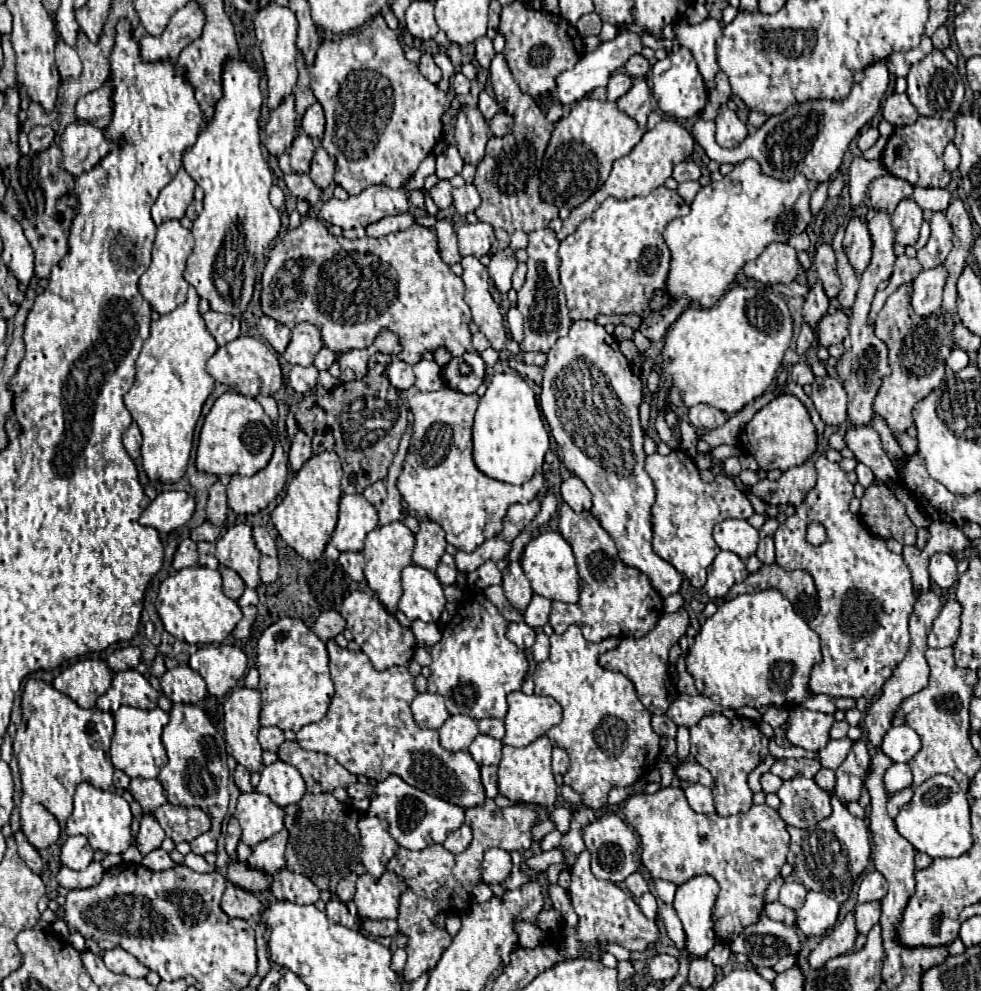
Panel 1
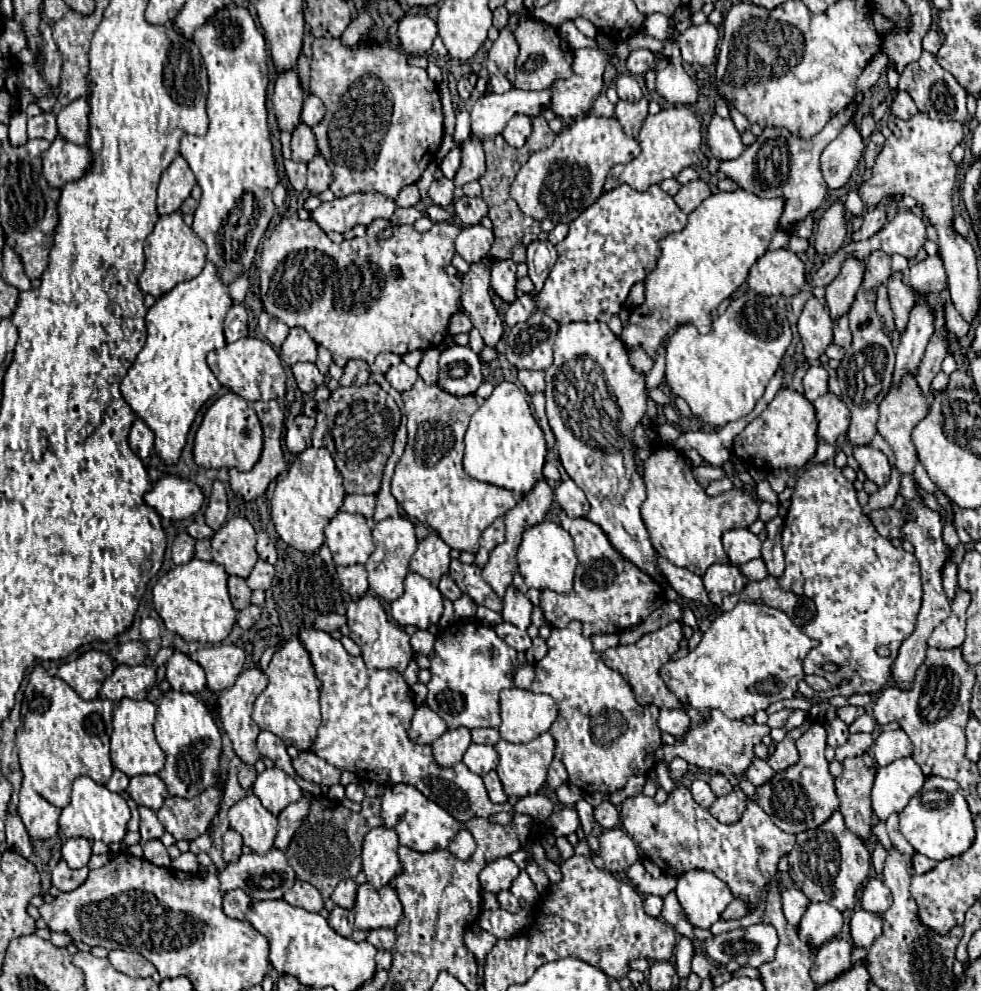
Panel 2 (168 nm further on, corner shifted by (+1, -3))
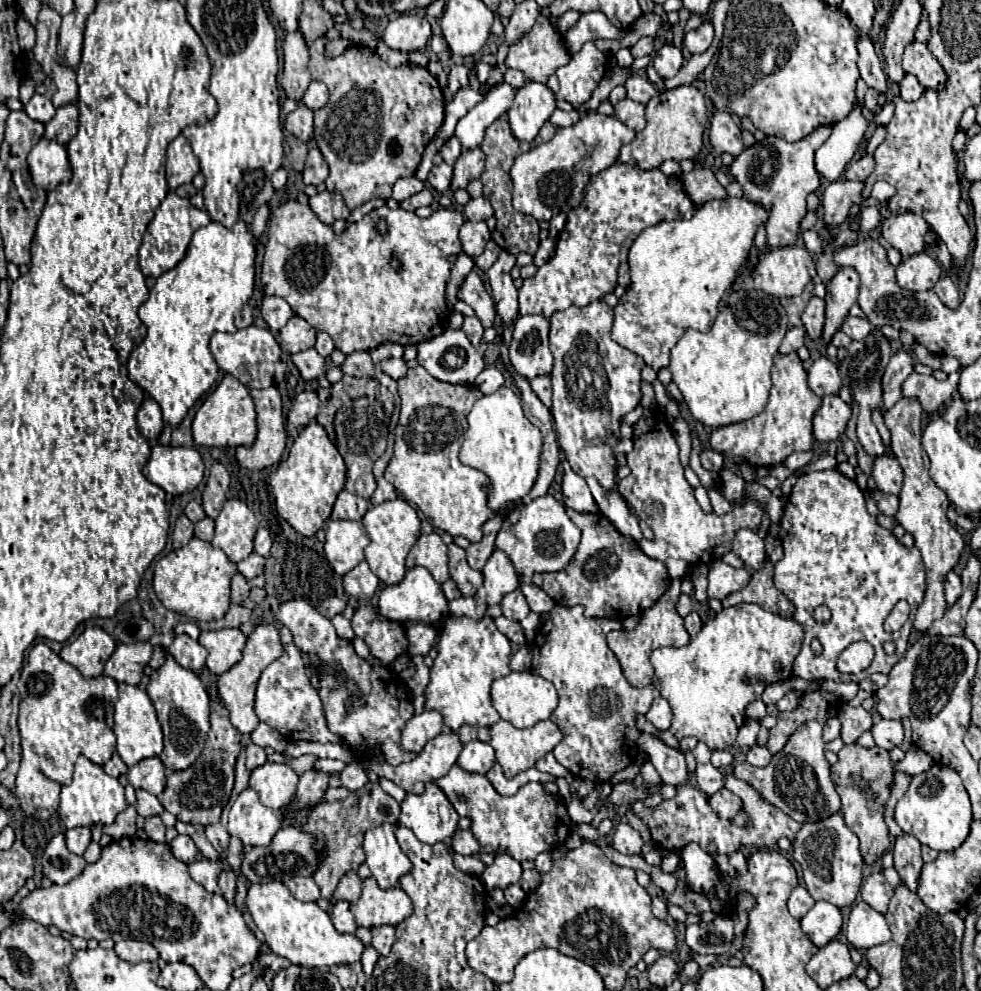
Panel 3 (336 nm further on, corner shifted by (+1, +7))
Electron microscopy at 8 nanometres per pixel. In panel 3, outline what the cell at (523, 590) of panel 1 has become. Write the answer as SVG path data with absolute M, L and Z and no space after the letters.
M519 588L513 590L513 592L509 592L509 594L503 598L501 608L503 608L503 616L505 616L505 618L517 620L517 622L521 622L521 620L531 612L529 606L527 606L527 600L525 600L525 596L523 596L523 592L521 592Z

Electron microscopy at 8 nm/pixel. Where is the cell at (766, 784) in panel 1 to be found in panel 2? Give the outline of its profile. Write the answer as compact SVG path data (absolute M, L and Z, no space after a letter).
M753 758L753 762L749 764L749 768L745 770L745 776L755 784L755 786L761 786L761 784L765 784L765 782L769 782L771 778L773 778L773 768L765 762L765 760L761 760L761 758Z

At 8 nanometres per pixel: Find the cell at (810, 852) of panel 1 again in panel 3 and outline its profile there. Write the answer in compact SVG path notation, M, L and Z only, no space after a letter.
M837 812L827 820L803 824L793 840L793 858L803 870L807 892L815 900L827 900L835 906L851 906L863 880L863 856L859 852L859 838L843 822L843 814Z

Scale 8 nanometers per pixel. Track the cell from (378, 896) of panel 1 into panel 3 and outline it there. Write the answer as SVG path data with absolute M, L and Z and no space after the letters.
M373 876L363 880L363 894L355 904L357 926L367 926L367 928L381 924L397 926L411 912L413 912L411 898L399 886L381 890Z

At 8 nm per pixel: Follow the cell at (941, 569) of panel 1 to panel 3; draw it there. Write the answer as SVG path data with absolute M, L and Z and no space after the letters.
M951 570L947 574L945 580L945 596L947 596L947 606L953 606L953 602L961 596L961 578L955 570Z

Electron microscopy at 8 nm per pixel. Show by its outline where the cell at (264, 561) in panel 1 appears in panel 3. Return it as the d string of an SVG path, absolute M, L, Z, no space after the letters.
M251 554L251 556L247 556L245 560L241 560L239 564L237 564L237 570L247 578L247 580L251 580L251 578L255 578L255 576L259 576L259 574L263 574L263 570L265 570L265 558L263 556L259 556L259 554Z

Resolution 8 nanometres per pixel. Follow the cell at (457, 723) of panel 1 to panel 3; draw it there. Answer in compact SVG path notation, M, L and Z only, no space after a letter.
M445 730L445 732L441 732L439 736L435 736L433 740L429 740L427 744L425 744L425 748L423 748L423 752L419 752L419 756L415 758L415 760L411 760L411 762L403 762L403 764L399 764L399 766L391 766L391 764L387 764L387 762L377 762L377 760L373 760L373 762L369 762L369 770L371 772L375 772L379 778L387 778L387 780L391 780L391 782L395 782L397 786L401 786L405 792L415 792L415 794L419 794L419 792L423 792L423 784L425 782L433 782L433 780L437 780L437 778L441 778L441 776L445 776L447 772L449 772L449 768L457 762L457 756L461 754L461 748L463 748L463 744L461 744L461 740L459 740L459 734L455 734L455 732L451 732L451 730Z

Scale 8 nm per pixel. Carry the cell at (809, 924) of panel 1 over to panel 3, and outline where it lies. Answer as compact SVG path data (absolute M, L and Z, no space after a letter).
M819 900L815 906L801 918L801 928L809 936L809 940L815 946L825 946L825 942L831 942L839 930L841 930L841 910L833 906L831 902Z

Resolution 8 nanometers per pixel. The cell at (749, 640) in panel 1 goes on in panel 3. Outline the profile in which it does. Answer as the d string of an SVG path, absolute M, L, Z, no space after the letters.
M743 602L743 604L735 604L735 606L731 606L731 608L723 608L719 614L715 614L715 618L713 618L711 622L707 622L707 624L701 628L701 632L699 632L687 646L683 646L683 648L657 648L657 650L653 650L653 652L651 652L651 664L653 664L653 668L655 668L655 680L653 680L653 684L655 684L655 688L659 688L661 696L667 698L667 702L669 702L669 706L671 706L671 710L673 710L673 722L671 722L671 728L669 728L669 730L671 730L679 740L681 740L683 736L695 736L697 740L705 742L711 750L727 750L727 748L731 748L731 746L735 744L737 730L739 730L739 726L743 724L745 708L747 708L753 700L759 700L759 698L761 698L761 694L763 694L763 690L765 690L767 684L775 684L775 682L781 682L781 680L789 680L789 678L793 676L793 662L795 662L795 656L797 656L799 650L801 650L803 634L805 634L805 628L803 628L799 622L795 622L793 618L783 618L783 616L779 616L779 614L773 614L773 612L763 610L763 608L757 606L757 604L747 604L747 602Z

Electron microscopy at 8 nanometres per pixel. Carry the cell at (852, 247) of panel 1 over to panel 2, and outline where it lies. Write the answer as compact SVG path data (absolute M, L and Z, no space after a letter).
M847 258L843 262L841 272L827 286L827 292L825 292L827 308L829 308L833 320L837 320L839 316L849 312L861 282L863 282L863 264L857 258Z

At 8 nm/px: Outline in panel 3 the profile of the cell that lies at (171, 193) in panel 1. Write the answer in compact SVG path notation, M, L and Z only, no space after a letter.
M179 134L167 148L167 184L169 192L175 192L181 184L189 184L199 172L197 156L193 154L189 142Z

